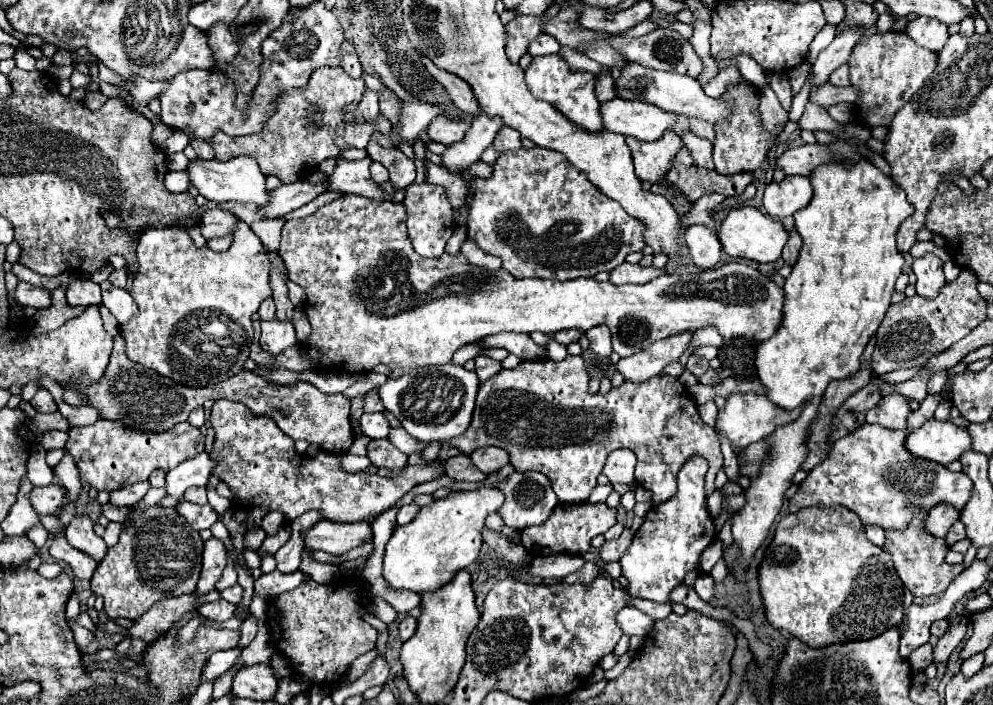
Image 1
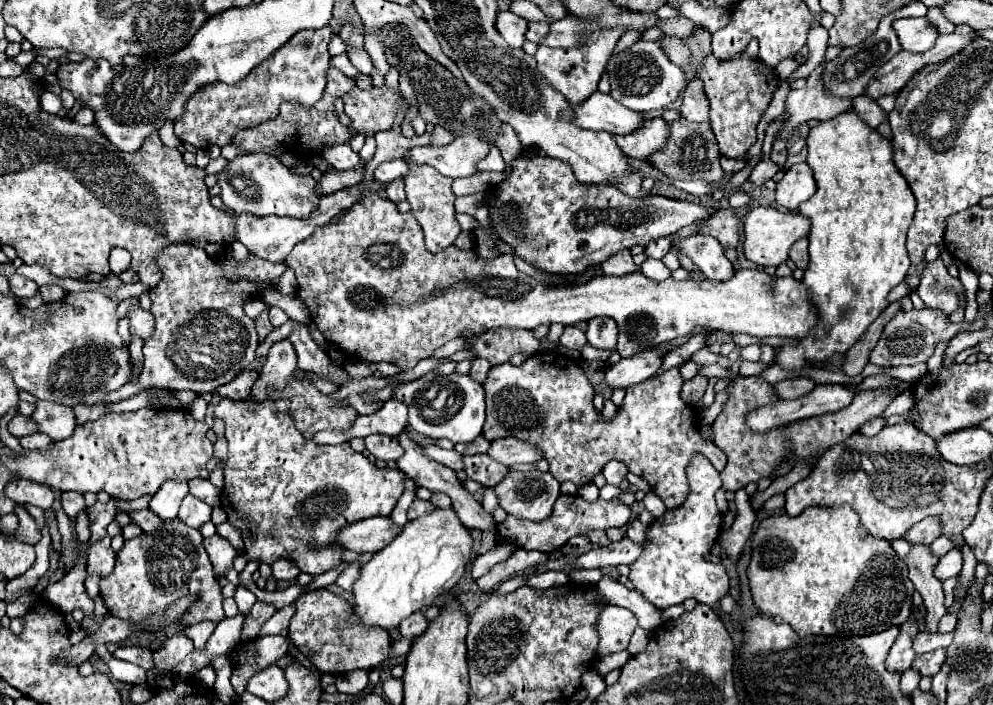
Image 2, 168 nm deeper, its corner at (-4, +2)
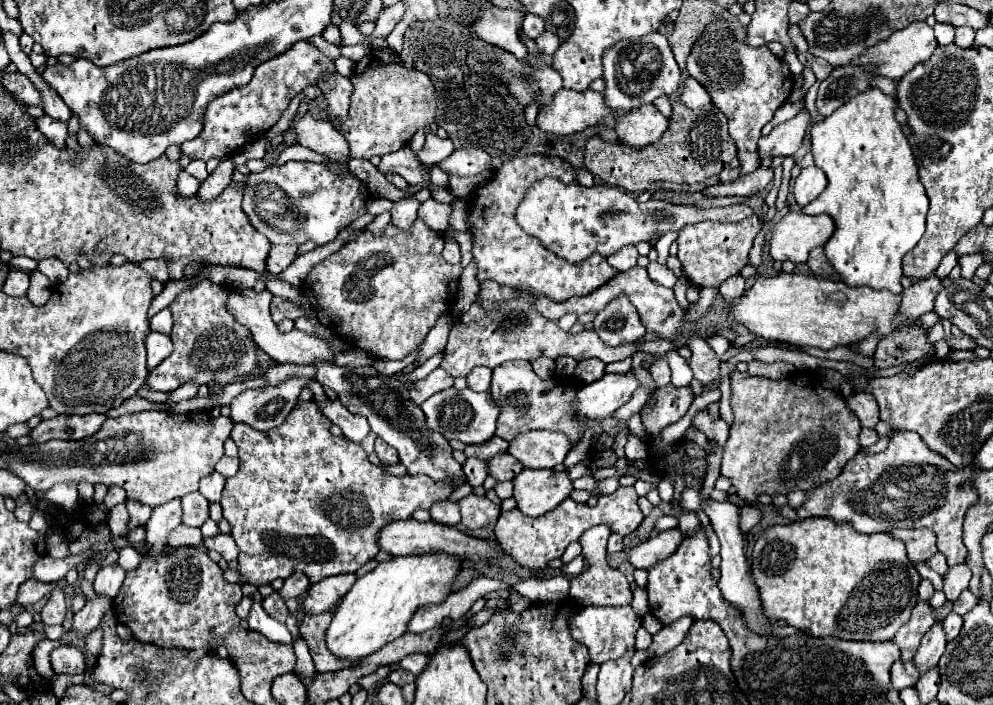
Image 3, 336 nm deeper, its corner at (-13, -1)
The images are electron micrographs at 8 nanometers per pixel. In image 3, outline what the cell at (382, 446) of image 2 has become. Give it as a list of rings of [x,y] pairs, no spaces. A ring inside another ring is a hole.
[[[380,437],[376,439],[376,455],[382,465],[396,465],[400,461],[398,451],[394,447],[390,447],[388,443],[384,443]]]

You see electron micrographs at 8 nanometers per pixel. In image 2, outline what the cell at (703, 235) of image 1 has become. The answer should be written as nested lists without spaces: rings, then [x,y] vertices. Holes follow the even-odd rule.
[[[693,234],[689,238],[679,240],[679,248],[683,248],[687,256],[691,256],[691,260],[699,266],[707,280],[723,282],[735,274],[733,264],[725,258],[723,248],[719,248],[719,242],[715,238]]]

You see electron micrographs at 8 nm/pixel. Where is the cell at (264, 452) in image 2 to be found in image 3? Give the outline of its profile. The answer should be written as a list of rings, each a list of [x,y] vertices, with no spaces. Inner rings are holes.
[[[314,401],[298,403],[288,413],[286,423],[266,433],[244,423],[234,425],[230,437],[240,451],[240,471],[226,479],[220,505],[232,525],[232,537],[240,547],[240,583],[260,587],[278,577],[286,579],[296,571],[308,575],[310,583],[340,573],[354,573],[380,551],[376,537],[386,523],[410,519],[416,509],[430,509],[432,503],[446,500],[452,493],[450,483],[436,483],[426,475],[399,477],[386,473],[382,467],[368,461],[368,455],[358,443],[334,437],[328,429],[330,425],[330,419],[318,411]]]

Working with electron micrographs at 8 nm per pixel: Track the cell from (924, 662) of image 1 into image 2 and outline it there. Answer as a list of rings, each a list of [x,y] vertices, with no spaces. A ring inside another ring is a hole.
[[[925,630],[917,632],[917,636],[913,638],[913,650],[917,654],[923,654],[923,652],[931,652],[931,650],[937,650],[937,648],[947,648],[947,644],[951,644],[953,641],[953,632],[947,634],[929,634]]]

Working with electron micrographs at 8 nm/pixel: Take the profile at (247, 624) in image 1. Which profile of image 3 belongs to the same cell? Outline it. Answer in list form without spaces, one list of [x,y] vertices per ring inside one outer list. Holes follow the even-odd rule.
[[[276,591],[262,601],[262,607],[264,607],[264,611],[266,611],[270,617],[274,617],[274,619],[280,621],[280,623],[284,623],[286,617],[288,617],[288,607],[284,605],[284,599],[282,599]]]

